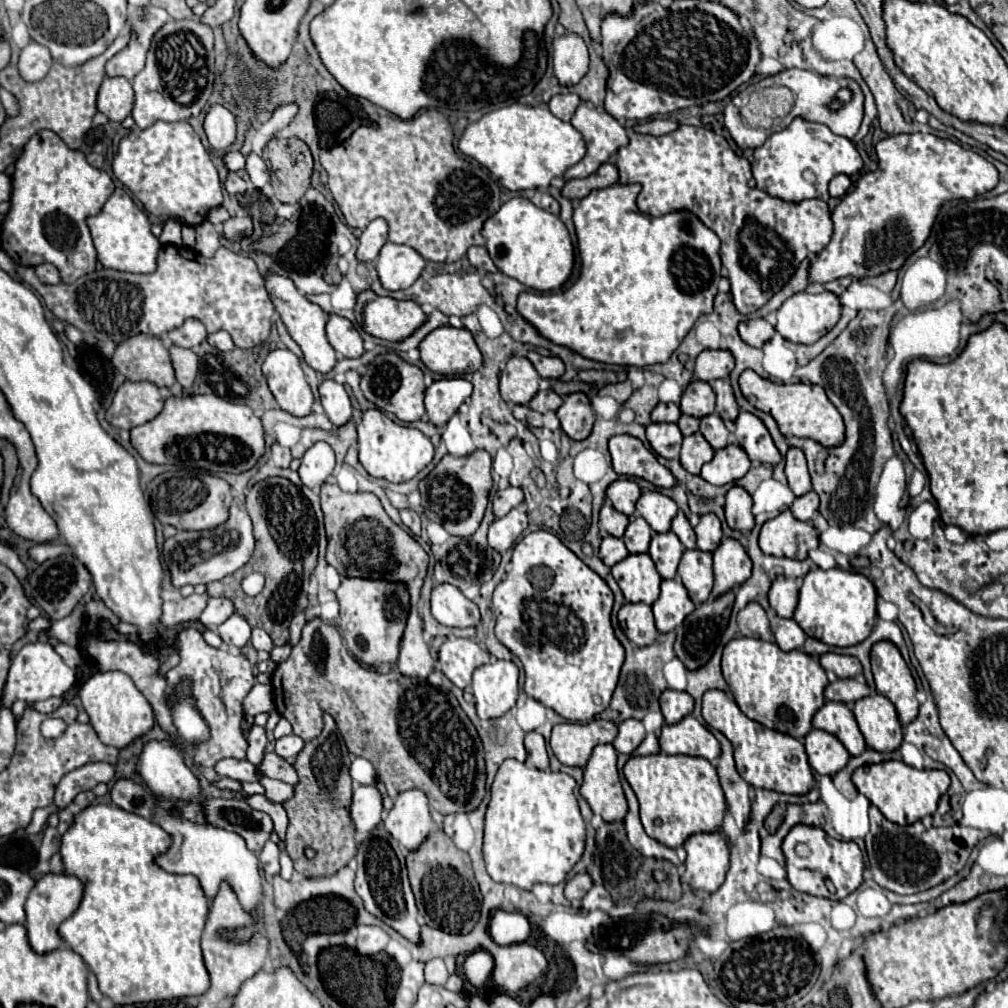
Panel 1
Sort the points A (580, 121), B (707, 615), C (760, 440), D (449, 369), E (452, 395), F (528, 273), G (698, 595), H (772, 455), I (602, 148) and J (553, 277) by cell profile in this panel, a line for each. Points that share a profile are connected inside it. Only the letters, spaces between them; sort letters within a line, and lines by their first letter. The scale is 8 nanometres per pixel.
A I
B
C H
D
E
F J
G

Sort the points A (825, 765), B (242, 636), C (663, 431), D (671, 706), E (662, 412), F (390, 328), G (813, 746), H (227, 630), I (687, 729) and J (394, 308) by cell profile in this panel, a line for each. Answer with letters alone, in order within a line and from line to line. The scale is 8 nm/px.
A G
B H
C
D
E
F J
I

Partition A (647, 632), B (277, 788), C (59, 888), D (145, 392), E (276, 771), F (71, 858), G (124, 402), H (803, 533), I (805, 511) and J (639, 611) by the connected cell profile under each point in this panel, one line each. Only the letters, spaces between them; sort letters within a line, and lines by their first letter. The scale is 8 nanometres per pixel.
A J
B
C
D G
E
F
H
I

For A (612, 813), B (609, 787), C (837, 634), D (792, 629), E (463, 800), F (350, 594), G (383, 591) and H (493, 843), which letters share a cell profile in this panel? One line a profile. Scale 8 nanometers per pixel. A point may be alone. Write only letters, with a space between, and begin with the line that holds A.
A B
C
D
E
F G
H

